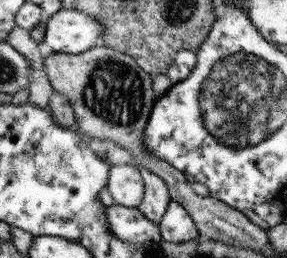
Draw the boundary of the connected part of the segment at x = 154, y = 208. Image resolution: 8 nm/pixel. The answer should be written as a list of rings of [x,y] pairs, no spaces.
[[[139,169],[144,182],[144,198],[137,208],[144,213],[146,218],[160,225],[160,220],[162,220],[162,216],[164,216],[164,212],[172,200],[168,186],[161,177],[149,170]]]

